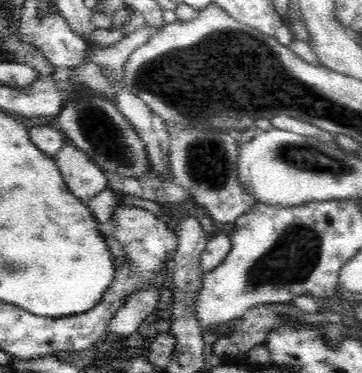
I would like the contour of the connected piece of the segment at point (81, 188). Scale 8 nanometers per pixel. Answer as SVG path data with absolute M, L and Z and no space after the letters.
M67 141L54 159L70 192L84 203L109 188L107 174L76 144Z

